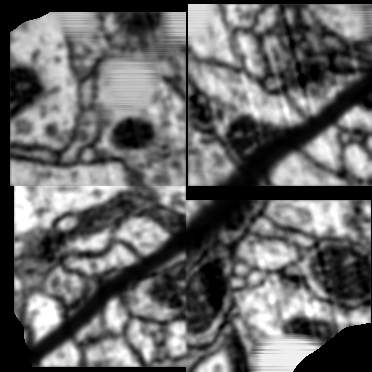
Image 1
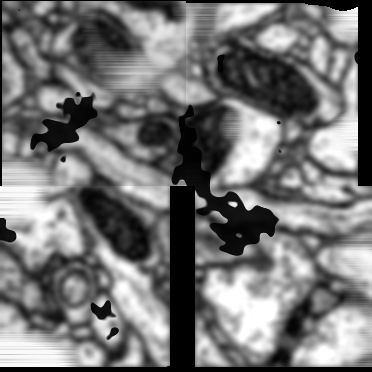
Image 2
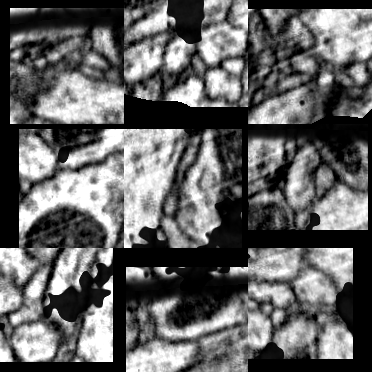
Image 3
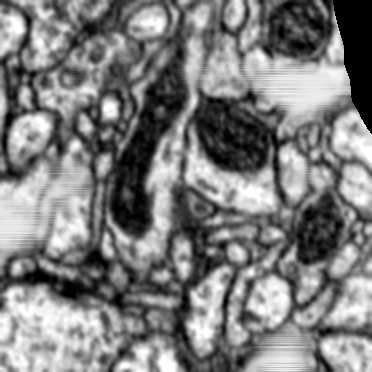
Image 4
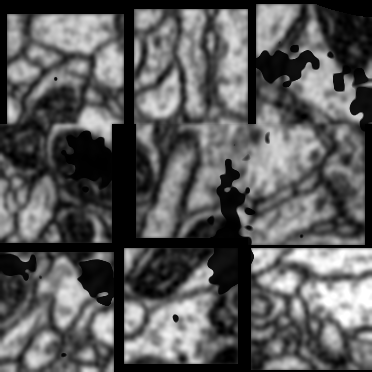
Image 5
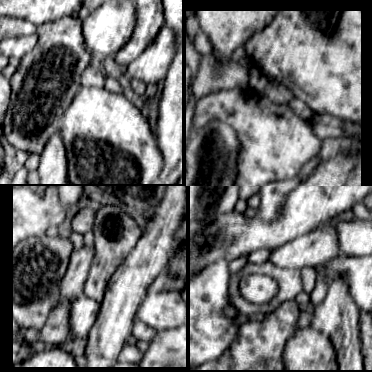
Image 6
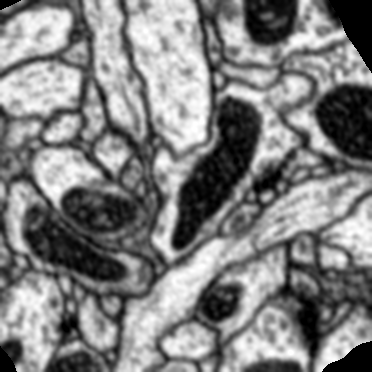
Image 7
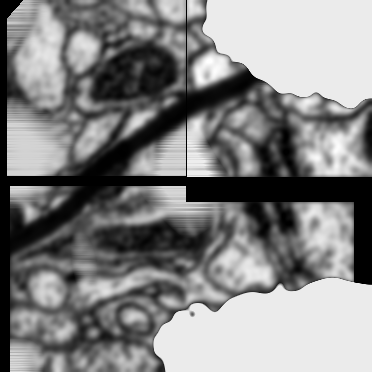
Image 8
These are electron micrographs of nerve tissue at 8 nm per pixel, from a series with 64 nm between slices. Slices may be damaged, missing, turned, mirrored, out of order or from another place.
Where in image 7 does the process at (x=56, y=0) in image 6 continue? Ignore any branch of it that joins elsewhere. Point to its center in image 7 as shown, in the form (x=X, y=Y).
(x=46, y=88)

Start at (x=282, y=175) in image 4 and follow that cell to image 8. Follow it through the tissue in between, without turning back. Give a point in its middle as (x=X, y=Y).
(x=99, y=129)

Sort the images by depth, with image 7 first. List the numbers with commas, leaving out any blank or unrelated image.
7, 3, 1, 5, 2, 6, 8, 4

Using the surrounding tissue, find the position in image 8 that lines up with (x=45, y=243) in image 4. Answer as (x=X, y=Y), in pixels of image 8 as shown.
(x=271, y=280)

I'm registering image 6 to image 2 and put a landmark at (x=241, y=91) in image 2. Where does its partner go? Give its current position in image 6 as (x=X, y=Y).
(x=49, y=124)

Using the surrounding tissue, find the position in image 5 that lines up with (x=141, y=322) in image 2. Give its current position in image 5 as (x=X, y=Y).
(x=280, y=237)

